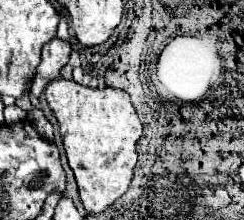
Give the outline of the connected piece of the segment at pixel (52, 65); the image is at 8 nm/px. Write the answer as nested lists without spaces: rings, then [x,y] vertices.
[[[53,38],[51,42],[47,42],[47,46],[43,46],[43,56],[37,66],[33,86],[31,86],[31,94],[35,98],[39,98],[45,86],[59,76],[59,70],[69,62],[71,50],[73,50],[71,42],[61,40],[61,38]]]

